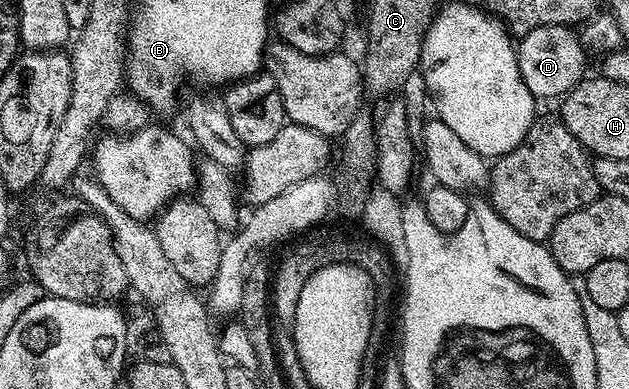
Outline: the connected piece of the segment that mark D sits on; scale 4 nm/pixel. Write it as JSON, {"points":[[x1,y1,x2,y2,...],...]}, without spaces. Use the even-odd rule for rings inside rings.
{"points":[[541,26,533,30,518,41,517,55,521,78,539,102,566,96,586,73,583,71,587,68,588,53,571,26]]}

